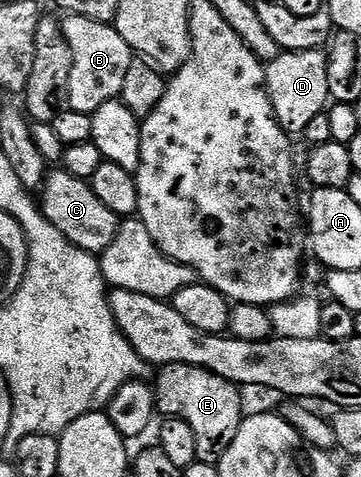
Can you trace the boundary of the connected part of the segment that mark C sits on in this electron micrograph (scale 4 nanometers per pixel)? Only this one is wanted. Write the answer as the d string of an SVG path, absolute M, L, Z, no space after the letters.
M64 168L54 169L57 170L54 173L52 170L46 176L45 184L39 193L42 213L47 220L55 223L55 227L59 227L59 231L63 231L63 235L67 235L71 243L75 243L75 247L94 255L107 251L118 229L119 219L115 211L111 211L111 207L106 207L99 200L99 195L95 195L90 182L65 172Z

